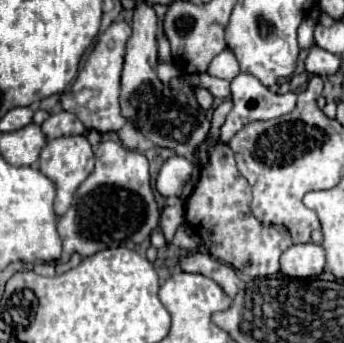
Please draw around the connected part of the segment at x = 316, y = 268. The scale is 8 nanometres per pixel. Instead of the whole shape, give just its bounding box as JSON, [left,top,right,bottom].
[281,244,325,278]

